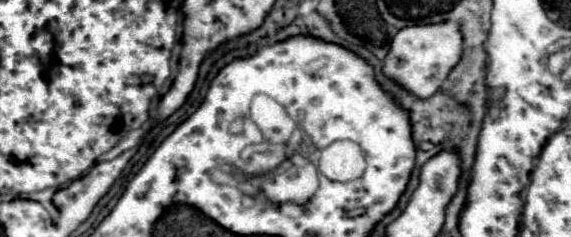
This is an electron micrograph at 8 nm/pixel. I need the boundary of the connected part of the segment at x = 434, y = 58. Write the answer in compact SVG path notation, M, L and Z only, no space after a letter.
M442 21L432 25L412 25L400 29L390 45L390 51L384 59L384 73L402 87L406 87L410 93L414 93L420 99L426 99L434 95L450 71L458 65L462 57L462 31L458 21Z

